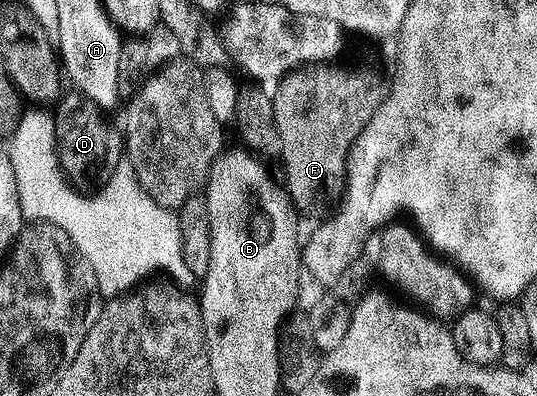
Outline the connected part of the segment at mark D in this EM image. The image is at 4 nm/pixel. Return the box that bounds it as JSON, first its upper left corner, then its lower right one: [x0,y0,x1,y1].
[52,88,124,188]

